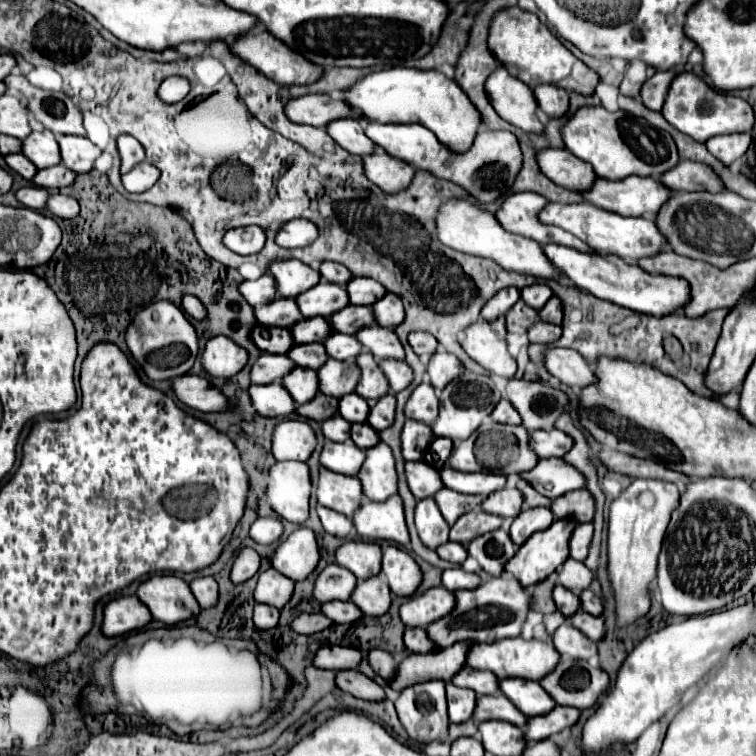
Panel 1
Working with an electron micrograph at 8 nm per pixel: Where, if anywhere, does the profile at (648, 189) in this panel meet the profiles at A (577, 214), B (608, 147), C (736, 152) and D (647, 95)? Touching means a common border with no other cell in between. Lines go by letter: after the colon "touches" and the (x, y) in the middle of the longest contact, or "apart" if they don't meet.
A: touches (604, 208)
B: touches (628, 176)
C: apart
D: apart

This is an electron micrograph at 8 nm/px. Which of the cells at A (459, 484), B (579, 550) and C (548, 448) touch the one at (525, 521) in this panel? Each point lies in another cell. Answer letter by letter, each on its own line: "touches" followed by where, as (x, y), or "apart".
A: apart
B: apart
C: apart

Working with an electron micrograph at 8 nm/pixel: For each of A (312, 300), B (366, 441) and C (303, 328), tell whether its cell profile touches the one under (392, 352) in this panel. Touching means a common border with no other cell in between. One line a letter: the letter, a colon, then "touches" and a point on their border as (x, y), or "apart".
A: apart
B: apart
C: apart

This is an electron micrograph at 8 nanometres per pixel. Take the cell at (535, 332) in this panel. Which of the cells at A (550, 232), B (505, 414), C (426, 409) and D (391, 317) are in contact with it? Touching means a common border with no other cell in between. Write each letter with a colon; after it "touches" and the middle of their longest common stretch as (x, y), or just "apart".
A: apart
B: apart
C: apart
D: apart

